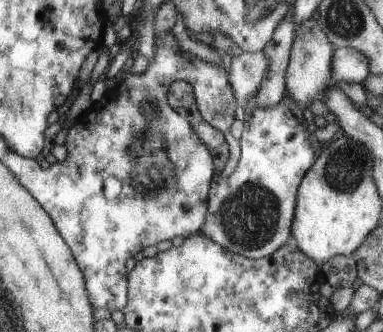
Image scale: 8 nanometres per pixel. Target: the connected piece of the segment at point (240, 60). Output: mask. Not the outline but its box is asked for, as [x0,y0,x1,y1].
[229,50,267,106]

